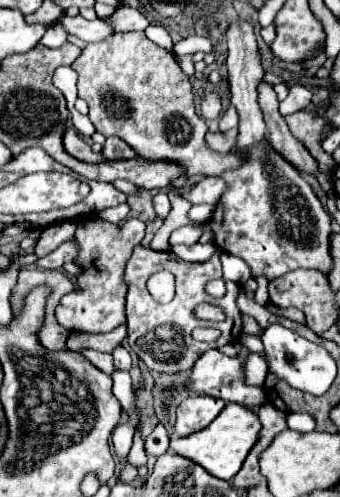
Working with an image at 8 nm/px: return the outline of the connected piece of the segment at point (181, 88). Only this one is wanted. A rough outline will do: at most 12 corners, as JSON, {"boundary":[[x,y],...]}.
{"boundary":[[144,33],[72,63],[104,137],[186,175],[242,157],[204,145],[188,75]]}

